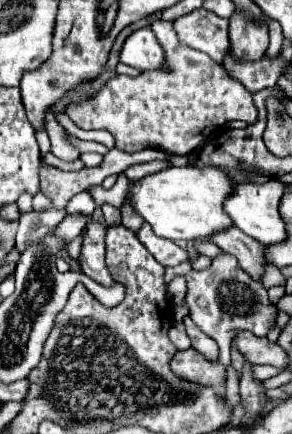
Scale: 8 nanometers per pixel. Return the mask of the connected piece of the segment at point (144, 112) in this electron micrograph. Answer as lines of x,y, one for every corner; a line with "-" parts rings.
155,20
153,32
167,54
171,70
147,70
137,78
113,76
91,100
67,108
67,116
79,128
111,132
117,148
123,152
139,152
153,146
169,154
185,156
201,148
207,136
231,120
255,124
257,106
253,104
251,92
229,78
223,66
215,64
207,54
183,46
171,22

